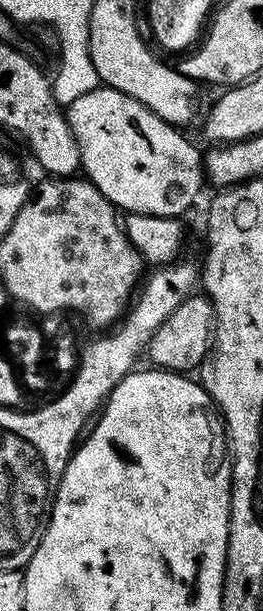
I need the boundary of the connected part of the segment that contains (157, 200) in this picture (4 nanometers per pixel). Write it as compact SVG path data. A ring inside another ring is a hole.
M99 86L91 93L83 93L83 97L79 97L70 107L67 108L67 118L70 128L72 129L75 141L78 143L79 153L81 154L81 171L84 178L89 179L99 189L99 193L103 193L103 197L107 197L107 201L111 201L113 206L122 212L128 213L133 217L156 217L159 219L171 219L181 217L185 210L192 205L197 199L197 194L201 191L201 183L203 184L203 151L197 148L191 140L185 135L180 135L178 128L172 123L163 121L151 109L147 109L137 99L127 97L123 93L119 93L114 87Z

